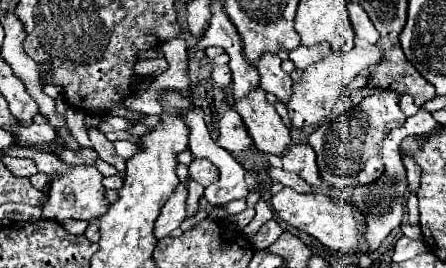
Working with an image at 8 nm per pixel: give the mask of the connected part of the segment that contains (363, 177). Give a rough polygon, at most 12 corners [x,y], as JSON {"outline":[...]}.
{"outline":[[381,92],[309,136],[321,180],[375,182],[383,136],[403,126]]}

